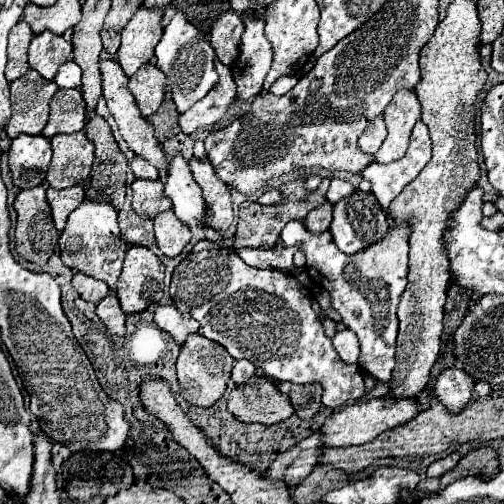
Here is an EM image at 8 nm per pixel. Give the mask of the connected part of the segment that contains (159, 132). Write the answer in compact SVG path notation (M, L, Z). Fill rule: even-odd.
M165 93L161 107L147 119L147 121L153 125L153 129L155 129L155 139L157 139L159 143L163 143L163 141L175 137L175 135L181 131L181 129L177 127L177 117L179 117L179 113L177 113L177 109L173 107L173 97L171 97L169 93Z

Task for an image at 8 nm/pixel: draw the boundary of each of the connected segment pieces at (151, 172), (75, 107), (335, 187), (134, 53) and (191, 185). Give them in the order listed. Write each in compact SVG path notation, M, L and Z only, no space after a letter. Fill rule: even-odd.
M135 157L131 163L131 169L133 169L135 177L141 177L141 179L157 179L157 175L159 175L157 169L143 157Z
M59 89L51 99L51 113L43 137L51 139L57 133L75 133L85 125L85 101L79 89Z
M331 179L331 187L327 189L325 197L327 197L327 201L337 203L339 199L343 199L345 195L349 195L349 193L353 193L353 191L355 191L355 189L351 187L351 183L347 183L347 181L343 181L343 179Z
M139 7L133 19L121 33L121 47L117 51L117 61L127 77L135 75L137 69L153 59L155 43L161 39L161 11L149 11Z
M179 153L169 163L169 173L165 181L165 195L173 203L175 215L191 225L193 221L201 227L205 227L205 203L201 199L201 189L197 189L197 183L191 177L189 161Z

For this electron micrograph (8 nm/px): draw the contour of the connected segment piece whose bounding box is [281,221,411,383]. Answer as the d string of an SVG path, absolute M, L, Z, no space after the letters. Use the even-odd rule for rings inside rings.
M303 221L287 223L281 231L285 245L303 243L307 255L307 273L313 281L331 293L333 309L341 315L343 323L357 333L361 345L359 365L375 379L387 383L395 367L395 337L397 337L397 305L407 283L407 261L409 261L409 225L389 225L385 237L373 247L361 253L347 255L337 249L329 231L315 235L303 227Z

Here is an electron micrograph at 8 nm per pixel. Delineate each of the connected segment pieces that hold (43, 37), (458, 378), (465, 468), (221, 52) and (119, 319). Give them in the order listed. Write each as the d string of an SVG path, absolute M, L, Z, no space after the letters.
M45 31L35 35L31 41L29 65L49 81L55 77L57 69L65 61L69 61L69 57L71 57L71 43L65 41L61 35L53 35L51 31Z
M445 369L435 383L435 395L449 413L461 413L473 399L473 385L475 381L469 373L461 369Z
M481 447L481 449L475 449L475 451L469 451L453 471L445 473L441 479L439 479L439 489L445 489L447 485L451 485L453 481L457 479L463 479L467 475L481 475L483 479L491 479L495 473L497 473L497 467L499 467L499 459L497 459L497 453L491 449L491 447Z
M227 11L223 13L211 27L211 47L215 49L217 59L223 65L233 65L233 59L237 59L237 43L241 41L243 21L237 13Z
M111 293L107 295L99 305L97 305L97 317L105 323L105 327L113 333L113 335L125 335L125 313L121 311L119 299Z

